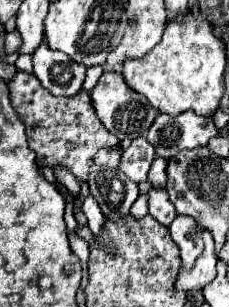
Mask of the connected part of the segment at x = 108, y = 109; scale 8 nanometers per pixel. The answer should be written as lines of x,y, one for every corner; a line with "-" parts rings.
107,71
101,75
99,83
91,91
91,101
93,101
93,107
97,111
97,117
105,125
105,129
109,133
113,133
121,141
123,147
137,137
145,137
149,127
153,125
153,119
159,115
155,111
155,107
143,95
139,95
137,91
133,91
125,83
121,73
113,73
113,71

